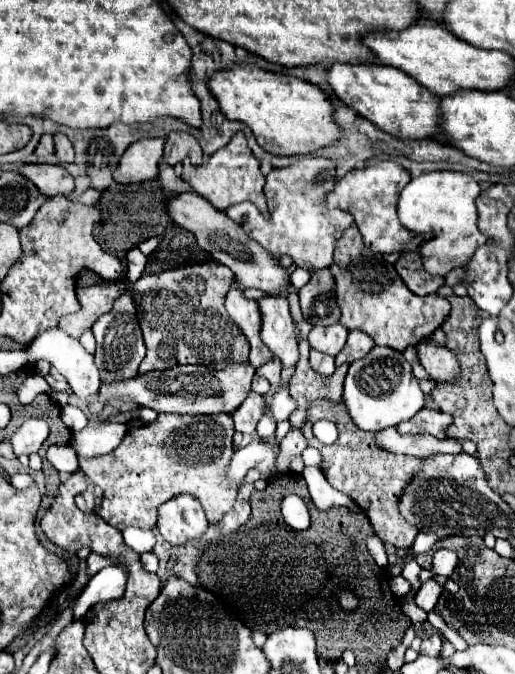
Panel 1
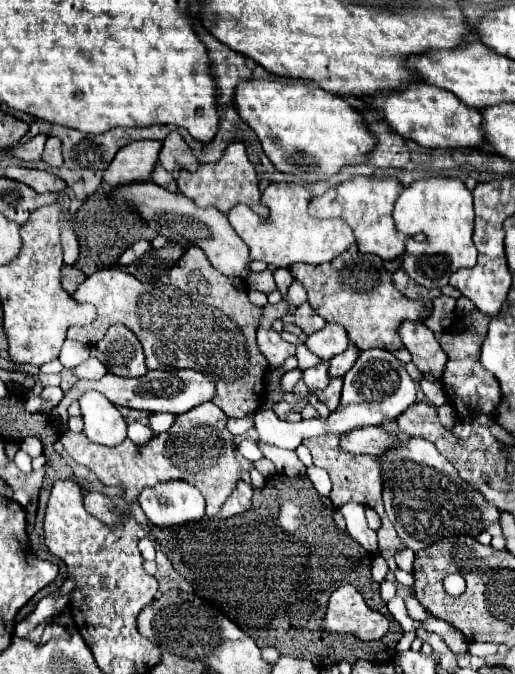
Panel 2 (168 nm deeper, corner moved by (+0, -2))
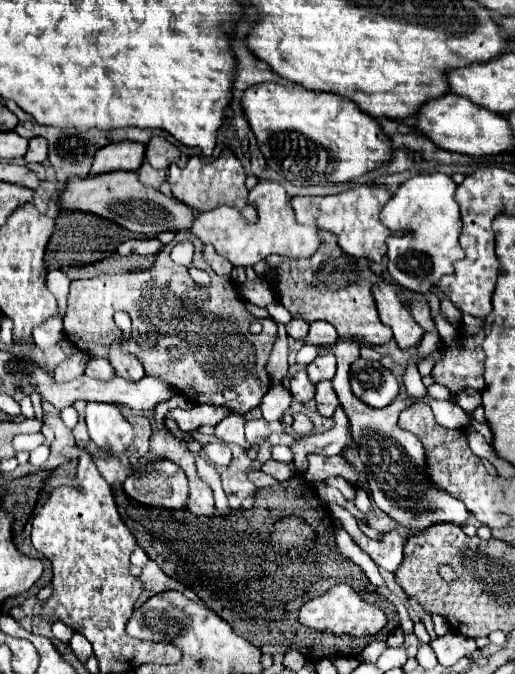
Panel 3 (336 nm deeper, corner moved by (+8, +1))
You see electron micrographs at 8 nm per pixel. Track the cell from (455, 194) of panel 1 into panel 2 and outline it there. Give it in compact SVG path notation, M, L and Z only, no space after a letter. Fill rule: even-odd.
M428 178L418 180L404 188L394 206L394 222L400 232L408 236L406 252L402 256L402 270L424 288L442 288L448 284L450 274L460 268L472 268L476 264L476 246L472 242L474 232L474 208L472 192L460 178ZM424 234L424 242L416 242L414 236Z

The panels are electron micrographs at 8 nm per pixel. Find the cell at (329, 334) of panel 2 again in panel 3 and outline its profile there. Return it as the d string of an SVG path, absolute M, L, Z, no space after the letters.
M316 321L310 323L310 333L304 337L304 345L334 345L338 341L338 333L334 329L334 325L324 323L324 321Z

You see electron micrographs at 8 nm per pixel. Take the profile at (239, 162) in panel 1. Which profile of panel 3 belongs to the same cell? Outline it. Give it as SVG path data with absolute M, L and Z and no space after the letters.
M224 149L222 155L214 163L208 163L208 165L200 163L198 157L190 157L184 169L180 169L176 165L170 165L170 169L168 169L168 183L172 187L172 195L178 201L182 201L188 207L192 207L192 209L210 211L210 209L216 209L220 205L232 205L232 207L242 211L246 221L254 223L258 219L256 209L248 205L248 189L246 189L244 167L242 167L238 157L230 149Z

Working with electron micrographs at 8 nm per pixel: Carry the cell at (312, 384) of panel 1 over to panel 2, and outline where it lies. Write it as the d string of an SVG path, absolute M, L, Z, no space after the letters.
M332 378L328 388L326 390L320 390L320 392L314 392L318 396L320 402L324 402L330 412L334 412L340 404L340 394L342 394L342 378Z

